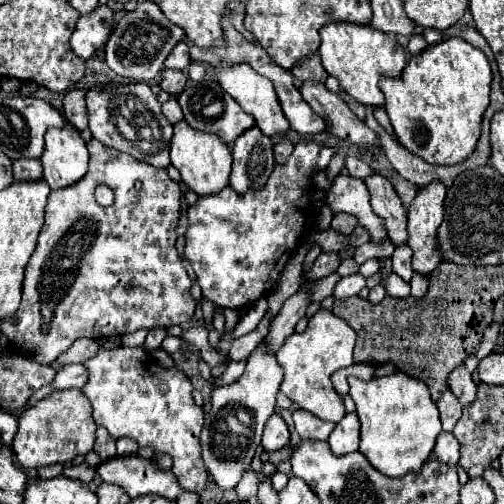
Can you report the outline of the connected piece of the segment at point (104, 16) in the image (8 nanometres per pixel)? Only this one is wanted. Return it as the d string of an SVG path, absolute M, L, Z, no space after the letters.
M98 6L88 16L80 16L70 38L72 50L84 60L92 58L108 42L110 26L114 26L114 12L108 6Z

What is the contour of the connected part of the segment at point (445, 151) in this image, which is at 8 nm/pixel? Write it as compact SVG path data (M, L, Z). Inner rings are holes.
M444 38L438 44L428 46L420 54L412 56L398 78L380 78L380 90L386 96L386 112L396 132L398 142L412 154L424 158L430 164L456 164L468 158L480 138L482 114L490 102L492 72L488 58L482 50L470 46L466 40Z

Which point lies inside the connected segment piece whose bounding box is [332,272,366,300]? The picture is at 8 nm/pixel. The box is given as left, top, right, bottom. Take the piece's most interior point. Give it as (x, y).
(349, 285)

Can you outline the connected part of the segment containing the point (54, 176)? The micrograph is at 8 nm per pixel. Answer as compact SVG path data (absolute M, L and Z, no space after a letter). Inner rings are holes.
M72 124L62 128L50 128L44 136L44 180L52 190L70 186L78 182L88 170L88 150L86 142L80 136L80 130Z

